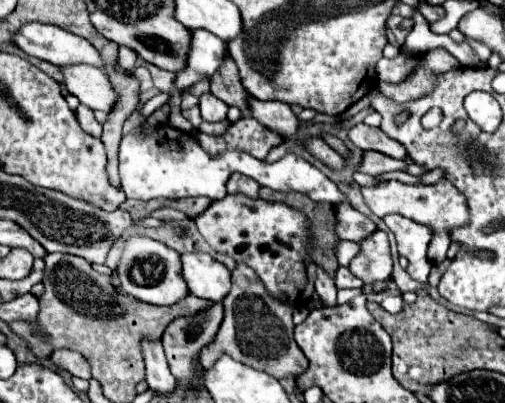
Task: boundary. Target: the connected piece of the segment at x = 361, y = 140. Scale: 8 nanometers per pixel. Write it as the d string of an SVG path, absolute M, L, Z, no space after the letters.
M364 122L360 124L354 124L348 132L350 140L362 148L362 150L378 150L382 154L388 154L392 158L408 158L408 152L404 150L404 146L400 146L400 142L388 138L380 128L374 128L374 126L368 126Z

